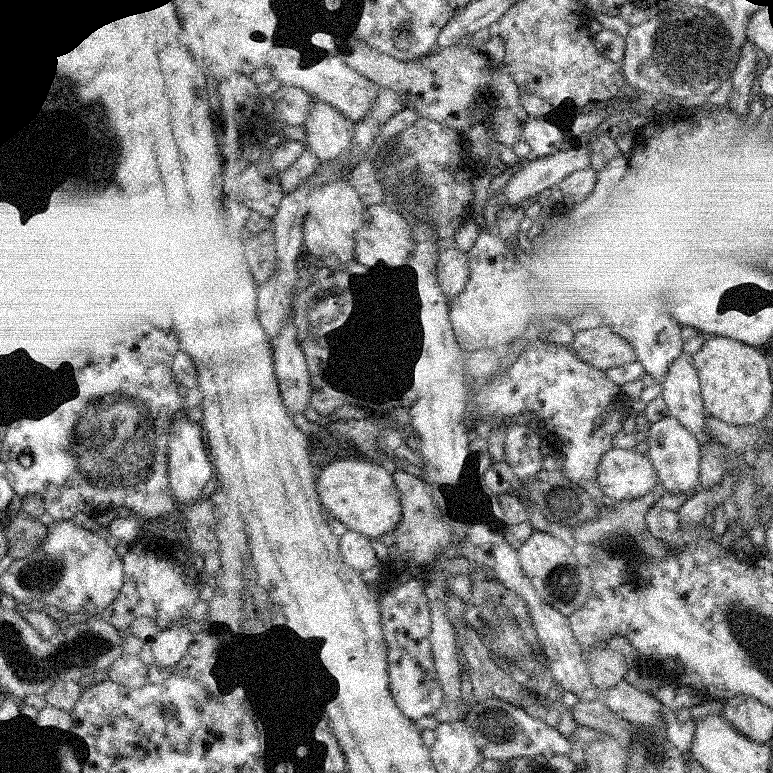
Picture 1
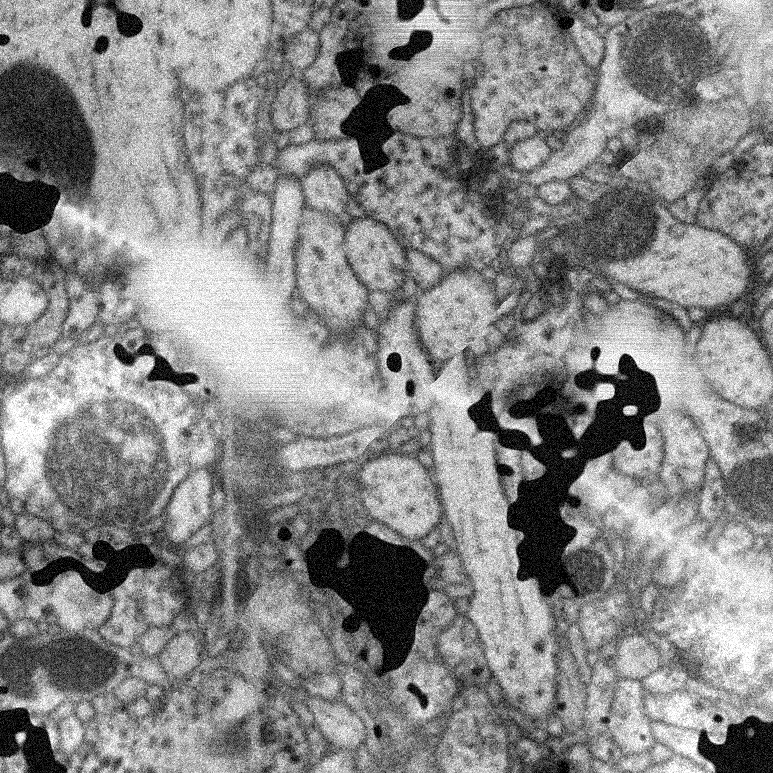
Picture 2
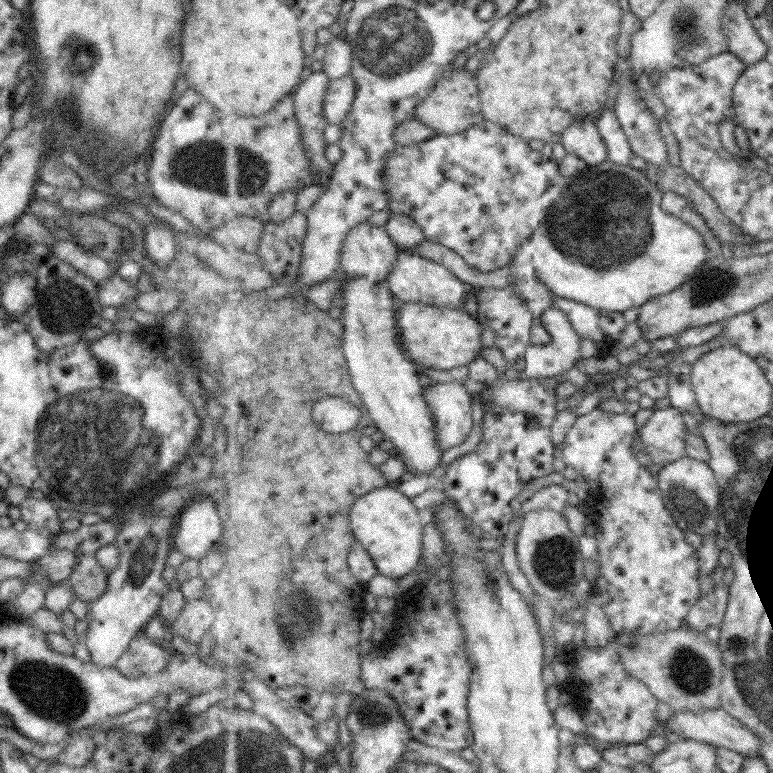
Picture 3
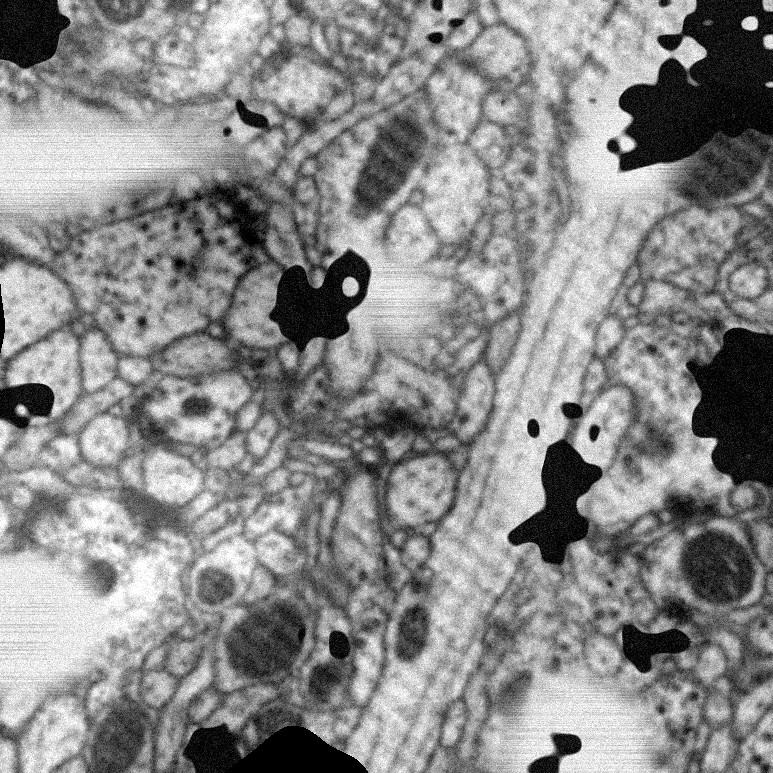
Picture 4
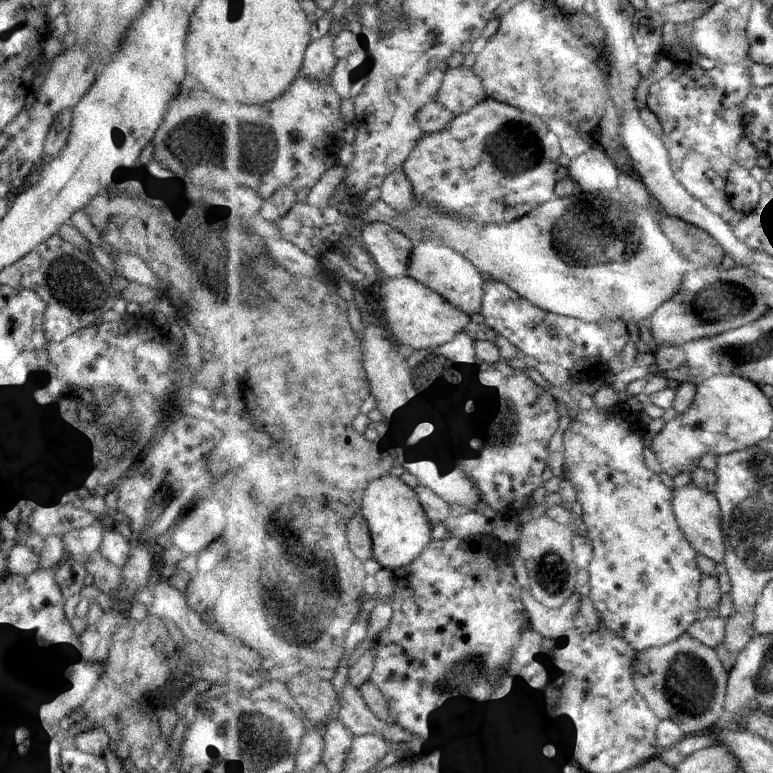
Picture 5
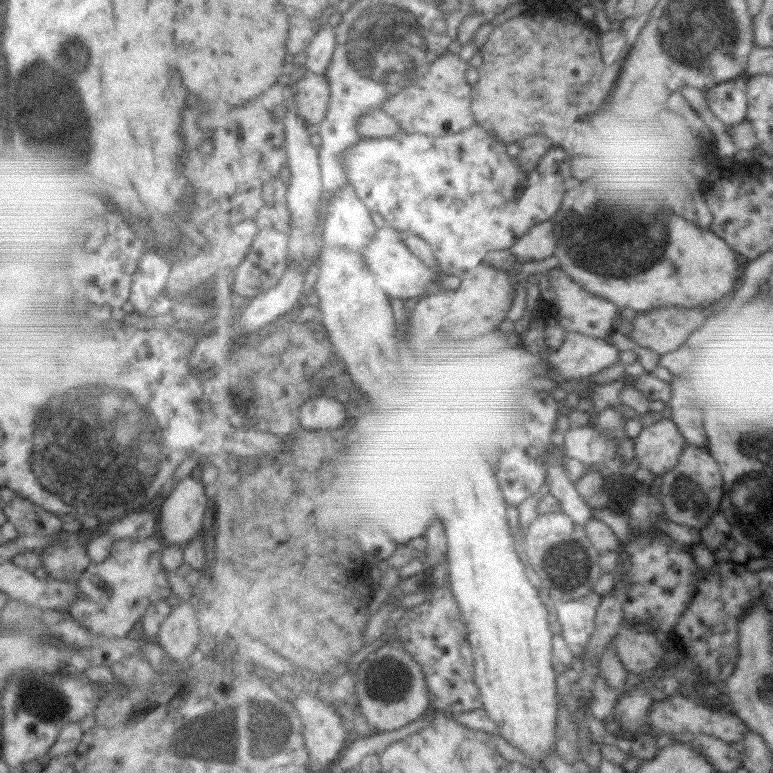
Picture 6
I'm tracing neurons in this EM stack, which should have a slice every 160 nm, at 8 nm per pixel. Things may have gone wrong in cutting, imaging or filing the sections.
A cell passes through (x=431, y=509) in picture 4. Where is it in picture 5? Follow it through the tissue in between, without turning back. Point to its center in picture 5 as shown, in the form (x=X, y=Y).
(x=401, y=532)

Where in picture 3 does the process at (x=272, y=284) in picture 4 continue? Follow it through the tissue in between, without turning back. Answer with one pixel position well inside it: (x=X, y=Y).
(x=437, y=339)

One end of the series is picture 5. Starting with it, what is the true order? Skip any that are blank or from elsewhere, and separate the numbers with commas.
5, 3, 6, 2, 1, 4

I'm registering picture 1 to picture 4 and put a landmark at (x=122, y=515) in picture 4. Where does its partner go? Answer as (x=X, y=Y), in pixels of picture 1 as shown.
(x=650, y=515)

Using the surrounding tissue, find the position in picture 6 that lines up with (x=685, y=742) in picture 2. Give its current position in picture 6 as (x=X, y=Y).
(x=672, y=738)

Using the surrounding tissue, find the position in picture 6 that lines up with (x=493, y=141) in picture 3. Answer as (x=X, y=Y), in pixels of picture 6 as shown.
(x=484, y=138)

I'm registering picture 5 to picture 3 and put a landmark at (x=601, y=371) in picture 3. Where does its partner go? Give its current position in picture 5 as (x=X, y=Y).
(x=600, y=388)

